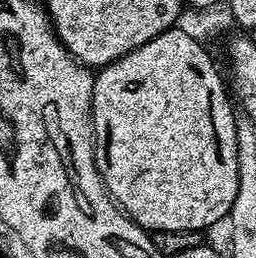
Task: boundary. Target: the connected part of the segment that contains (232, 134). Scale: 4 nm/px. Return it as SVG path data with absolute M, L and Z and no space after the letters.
M172 29L163 31L153 41L145 41L137 49L125 53L108 67L98 68L93 85L91 98L91 130L95 133L95 164L99 167L99 176L103 178L111 198L126 211L127 216L137 226L148 233L156 231L198 231L206 232L207 227L215 221L230 216L231 206L238 191L238 161L237 161L237 133L235 132L236 112L231 111L233 99L229 94L228 84L219 76L211 55L202 42L192 39L188 34Z

